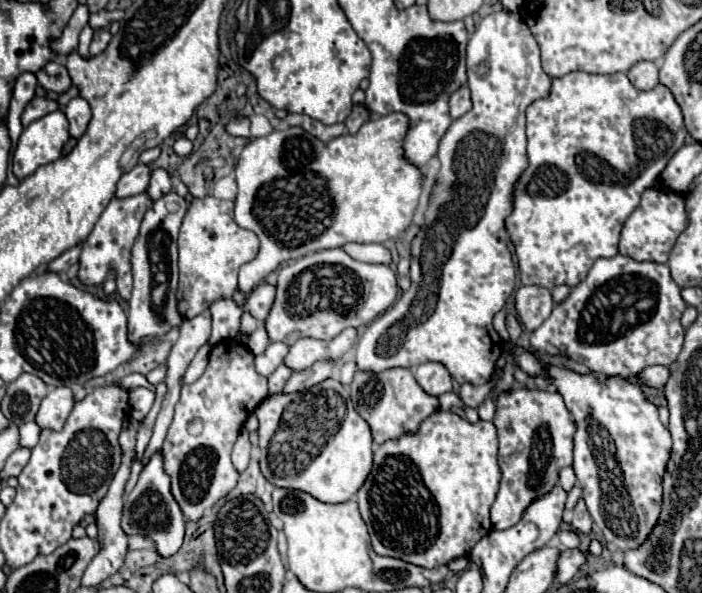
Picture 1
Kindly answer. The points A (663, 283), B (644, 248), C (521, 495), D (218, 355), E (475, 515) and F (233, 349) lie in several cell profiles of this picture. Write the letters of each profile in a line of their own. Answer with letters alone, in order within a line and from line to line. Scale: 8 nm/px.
A
B
C
D F
E

